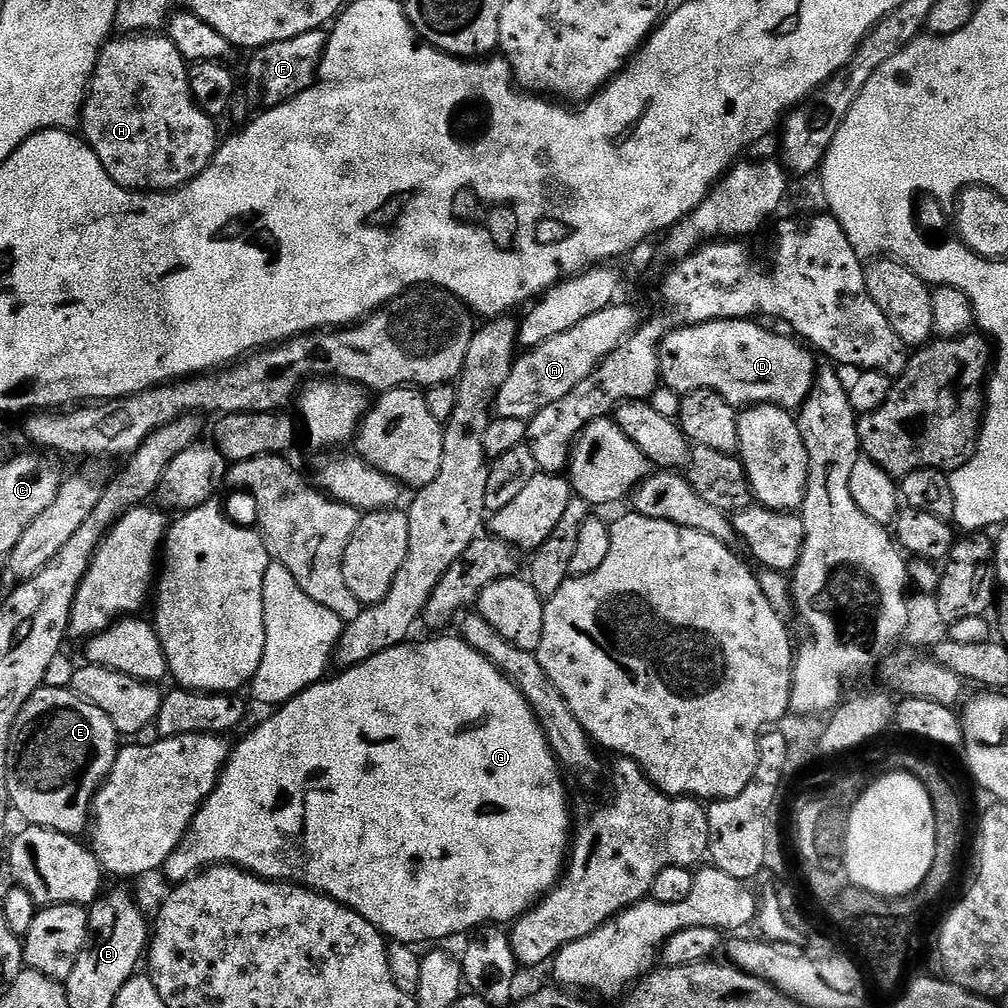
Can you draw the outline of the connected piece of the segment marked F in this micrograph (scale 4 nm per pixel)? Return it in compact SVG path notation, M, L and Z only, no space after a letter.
M315 28L306 34L298 34L298 38L255 49L248 60L248 88L256 92L256 100L261 104L259 107L264 110L276 108L311 86L316 80L327 44L328 32Z

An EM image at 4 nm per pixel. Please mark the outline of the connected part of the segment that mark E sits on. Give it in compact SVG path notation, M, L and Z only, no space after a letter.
M39 688L26 702L26 706L22 706L10 734L6 758L6 786L11 807L15 811L17 808L21 818L28 820L24 822L29 825L79 837L80 831L89 827L92 799L103 786L116 760L116 740L118 741L116 728L110 718L102 714L102 710L90 706L68 688Z

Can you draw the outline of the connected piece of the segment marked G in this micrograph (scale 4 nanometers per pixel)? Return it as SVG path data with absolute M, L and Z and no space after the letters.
M448 634L437 635L440 636L437 640L424 640L421 644L405 642L394 646L390 650L382 650L382 654L374 654L374 658L356 664L353 668L337 671L338 674L333 680L325 678L318 684L312 684L306 690L302 690L302 694L298 694L293 700L287 700L286 703L279 705L273 711L276 712L273 716L266 717L249 736L242 737L237 744L234 744L228 762L224 765L224 770L221 772L215 787L205 797L199 810L196 811L192 824L189 825L188 831L184 833L184 838L174 850L174 854L170 854L170 858L164 863L163 875L168 875L172 882L179 882L188 880L191 876L209 866L235 866L243 868L245 872L250 872L254 876L259 876L261 880L291 881L291 883L298 884L302 888L310 888L313 892L321 892L322 895L330 897L331 900L337 900L345 908L363 918L367 924L373 924L379 932L384 933L389 941L413 946L421 946L420 944L426 943L427 940L448 940L451 936L460 936L463 932L468 931L468 933L471 933L473 930L480 930L485 926L508 926L519 921L520 917L533 904L547 896L562 879L562 869L565 867L566 857L570 852L570 833L574 828L574 816L568 813L568 796L564 793L565 777L562 775L562 769L556 755L552 753L552 747L546 742L544 732L540 728L540 720L534 714L534 710L530 710L530 706L521 692L485 656L478 654L478 650L474 650L455 635L452 635L453 637L444 635Z

